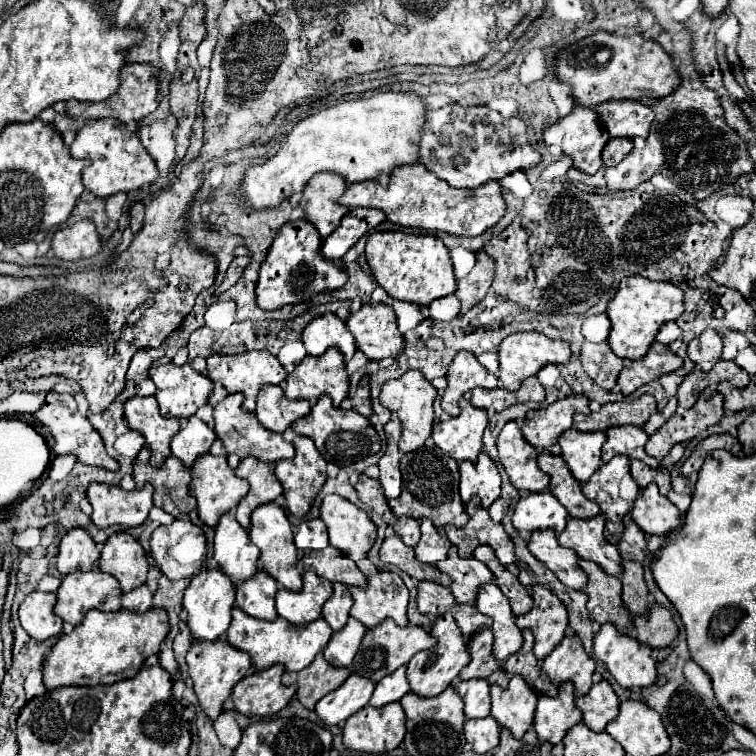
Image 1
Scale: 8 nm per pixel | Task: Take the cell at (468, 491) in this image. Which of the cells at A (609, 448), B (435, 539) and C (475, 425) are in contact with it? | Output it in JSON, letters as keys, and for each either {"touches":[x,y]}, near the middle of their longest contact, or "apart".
{"A":"apart","B":"apart","C":{"touches":[471,461]}}

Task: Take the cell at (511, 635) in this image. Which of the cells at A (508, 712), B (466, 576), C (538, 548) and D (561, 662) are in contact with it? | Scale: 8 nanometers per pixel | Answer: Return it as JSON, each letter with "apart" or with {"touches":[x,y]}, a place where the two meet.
{"A":"apart","B":{"touches":[480,587]},"C":"apart","D":"apart"}

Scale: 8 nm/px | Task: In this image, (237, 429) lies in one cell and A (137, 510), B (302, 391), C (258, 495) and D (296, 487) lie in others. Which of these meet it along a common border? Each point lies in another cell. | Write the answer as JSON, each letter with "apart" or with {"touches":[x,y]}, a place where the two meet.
{"A":"apart","B":"apart","C":{"touches":[257,459]},"D":{"touches":[287,458]}}

